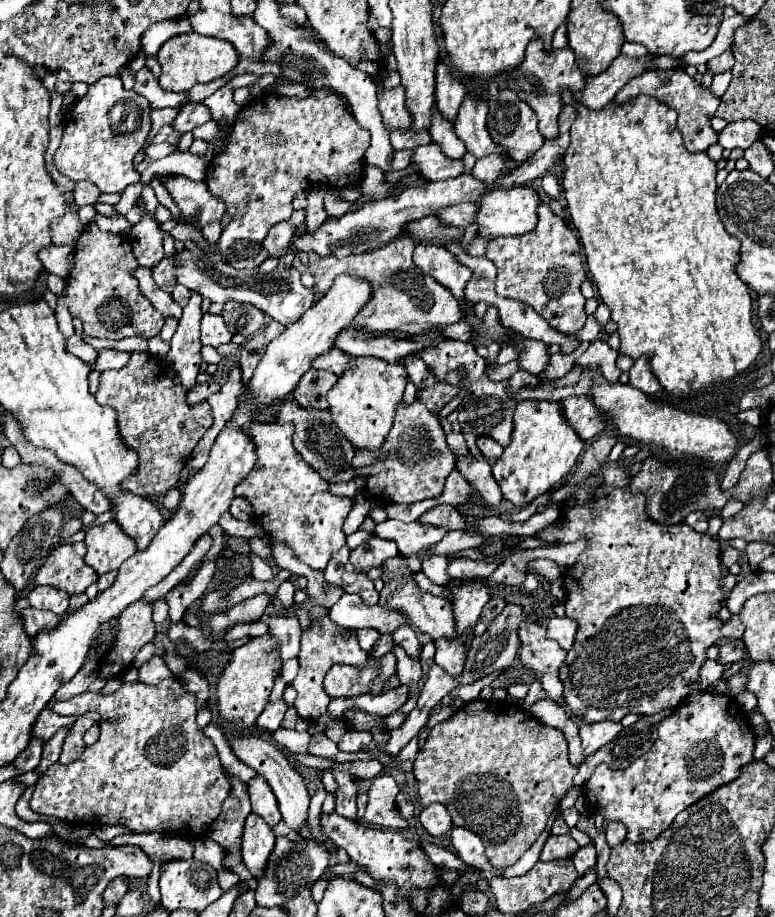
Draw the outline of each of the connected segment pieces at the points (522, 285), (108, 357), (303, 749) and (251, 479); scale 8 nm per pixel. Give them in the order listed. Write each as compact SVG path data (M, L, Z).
M545 202L539 206L539 224L533 232L491 240L485 256L493 260L499 270L495 280L495 292L499 296L529 304L561 334L577 334L583 328L587 316L583 310L585 298L579 290L585 280L581 246L573 230L569 230L563 218L553 214Z
M103 348L103 350L97 350L99 352L99 360L95 362L95 370L111 370L111 368L123 368L127 366L129 358L131 358L131 352L117 352L117 350L109 350L109 348Z
M279 728L273 738L277 740L279 746L287 748L293 754L307 754L309 752L309 740L311 734L305 732L297 732L297 730L287 730L287 728Z
M271 422L271 424L251 424L247 428L247 432L251 434L251 438L255 440L257 446L257 464L249 472L249 476L235 486L235 496L247 498L253 506L255 512L255 520L261 524L261 528L275 540L275 542L283 542L287 544L293 554L307 564L313 570L323 570L329 562L329 558L345 544L345 532L343 532L343 520L351 510L353 500L347 496L335 496L329 492L329 482L323 480L319 476L319 472L315 472L309 464L305 464L305 460L299 456L299 452L295 452L293 448L293 424L279 424L279 422Z

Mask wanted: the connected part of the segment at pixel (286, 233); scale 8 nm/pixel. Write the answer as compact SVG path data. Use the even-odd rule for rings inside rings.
M287 220L283 224L277 224L275 228L271 228L271 232L267 234L267 238L263 240L263 248L269 252L269 258L273 260L281 260L289 242L291 242L291 236L295 232L295 226Z

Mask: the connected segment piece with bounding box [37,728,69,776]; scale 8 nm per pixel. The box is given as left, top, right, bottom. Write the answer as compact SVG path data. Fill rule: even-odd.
M61 728L47 744L45 744L45 748L43 748L43 756L41 756L41 764L37 766L37 772L39 772L39 776L41 774L45 774L47 772L47 768L53 764L53 762L57 762L57 758L59 758L59 754L61 754L61 746L63 746L63 740L65 740L65 736L67 736L67 728Z

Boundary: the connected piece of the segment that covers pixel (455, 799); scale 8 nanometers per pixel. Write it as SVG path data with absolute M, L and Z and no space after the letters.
M473 700L473 702L467 702L463 704L447 722L443 724L437 724L425 746L419 750L417 758L415 758L415 768L413 768L413 774L419 782L419 798L423 796L423 806L429 806L433 802L441 802L445 804L447 812L451 814L451 820L453 820L453 826L461 826L461 828L467 828L467 830L473 830L485 844L485 854L489 856L491 864L497 866L497 868L507 868L507 866L513 866L521 856L523 852L537 840L537 836L543 832L545 828L545 822L553 810L553 806L557 804L559 798L565 796L565 792L571 788L571 782L573 782L573 776L575 776L575 766L569 764L567 760L567 740L563 736L563 732L559 728L553 728L553 726L547 726L547 724L541 724L539 720L535 720L527 710L519 708L515 702L509 702L507 700L507 706L505 702L491 702L491 700Z

